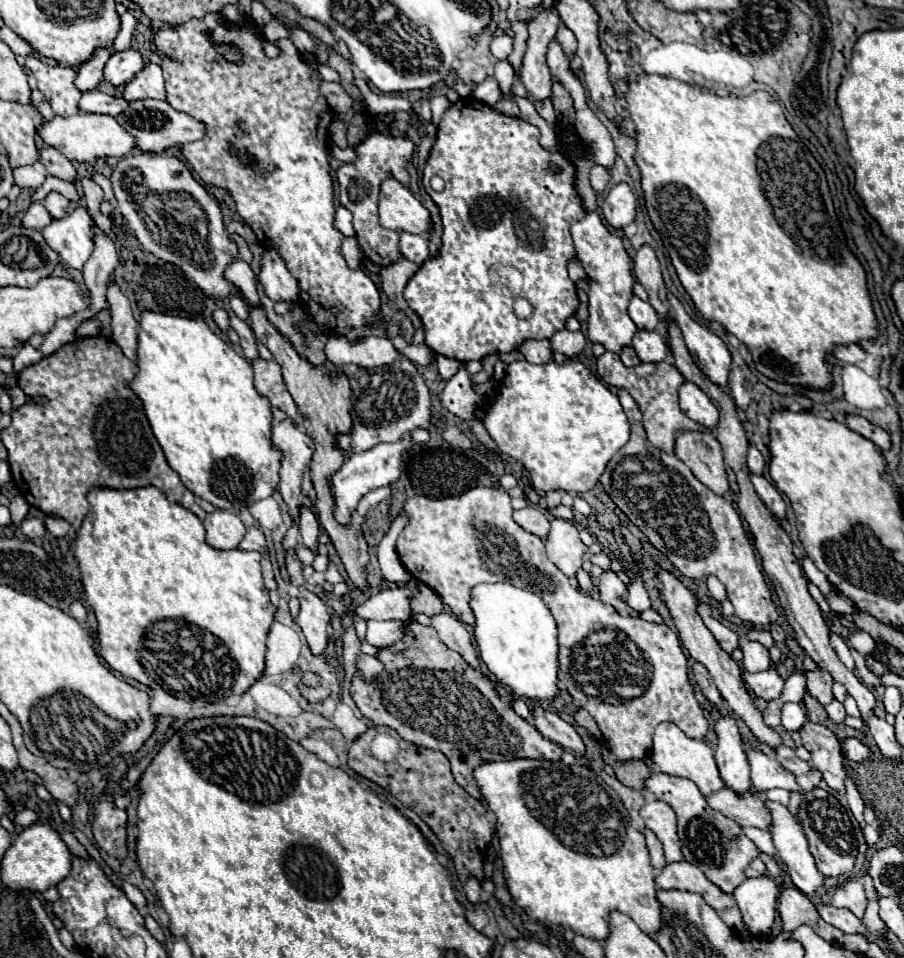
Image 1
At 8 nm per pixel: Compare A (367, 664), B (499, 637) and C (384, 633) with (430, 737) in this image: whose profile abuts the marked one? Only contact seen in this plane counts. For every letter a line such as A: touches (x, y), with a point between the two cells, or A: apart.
A: touches (373, 678)
B: touches (505, 688)
C: touches (397, 640)

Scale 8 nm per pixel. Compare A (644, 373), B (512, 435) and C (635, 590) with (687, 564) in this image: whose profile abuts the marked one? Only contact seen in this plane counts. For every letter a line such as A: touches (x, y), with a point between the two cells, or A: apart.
A: touches (642, 421)
B: touches (628, 439)
C: apart

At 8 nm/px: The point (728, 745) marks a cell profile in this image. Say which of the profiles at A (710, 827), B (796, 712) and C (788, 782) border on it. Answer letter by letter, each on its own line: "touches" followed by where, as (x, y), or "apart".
A: apart
B: apart
C: touches (749, 766)

